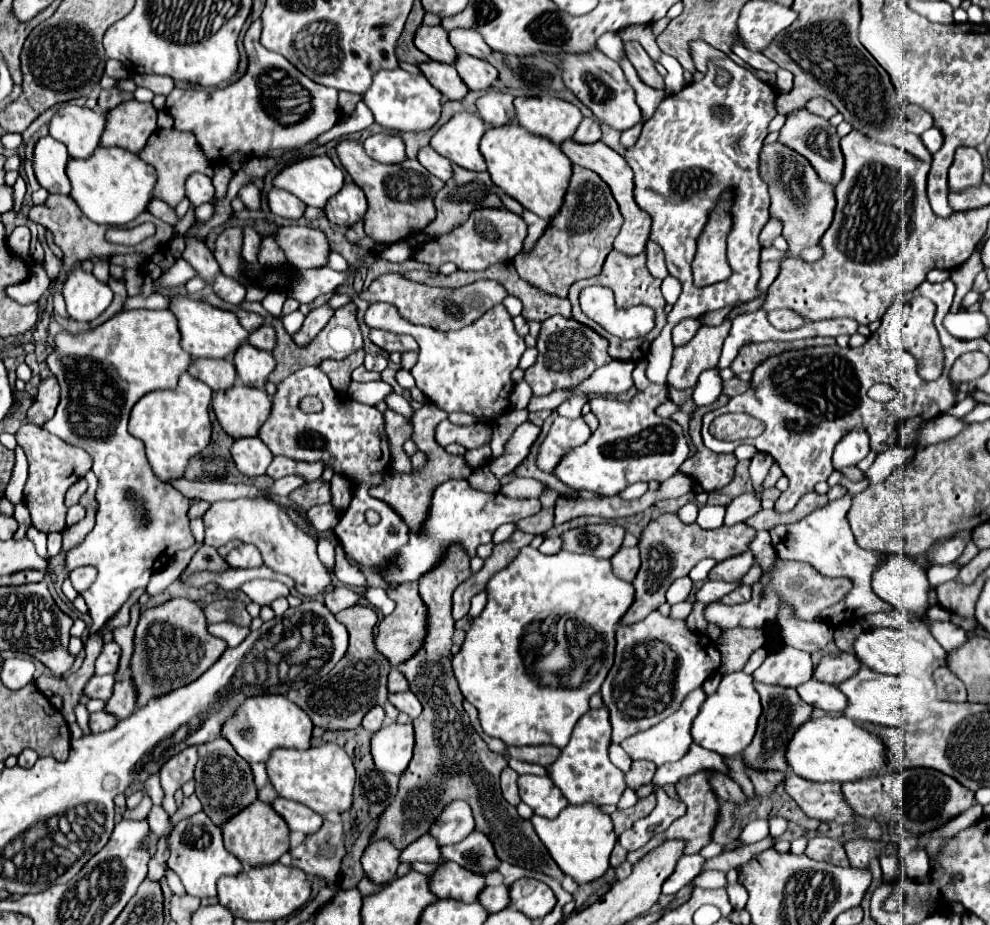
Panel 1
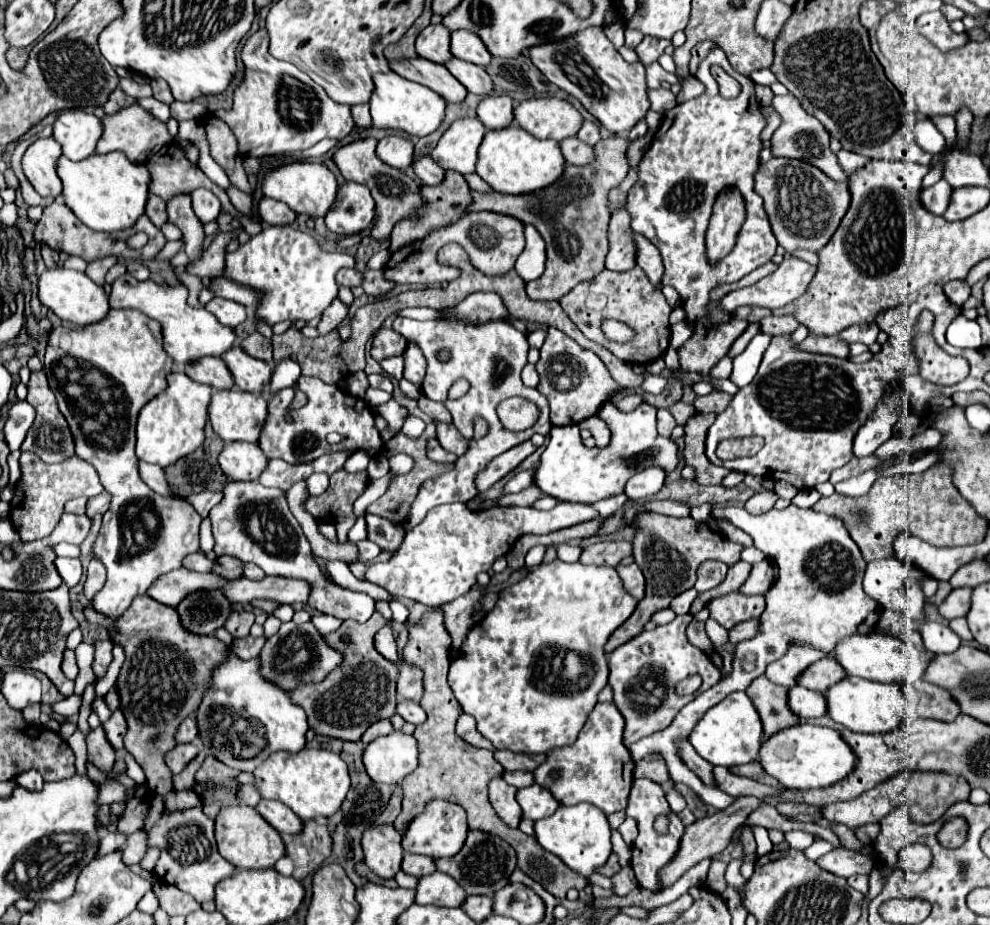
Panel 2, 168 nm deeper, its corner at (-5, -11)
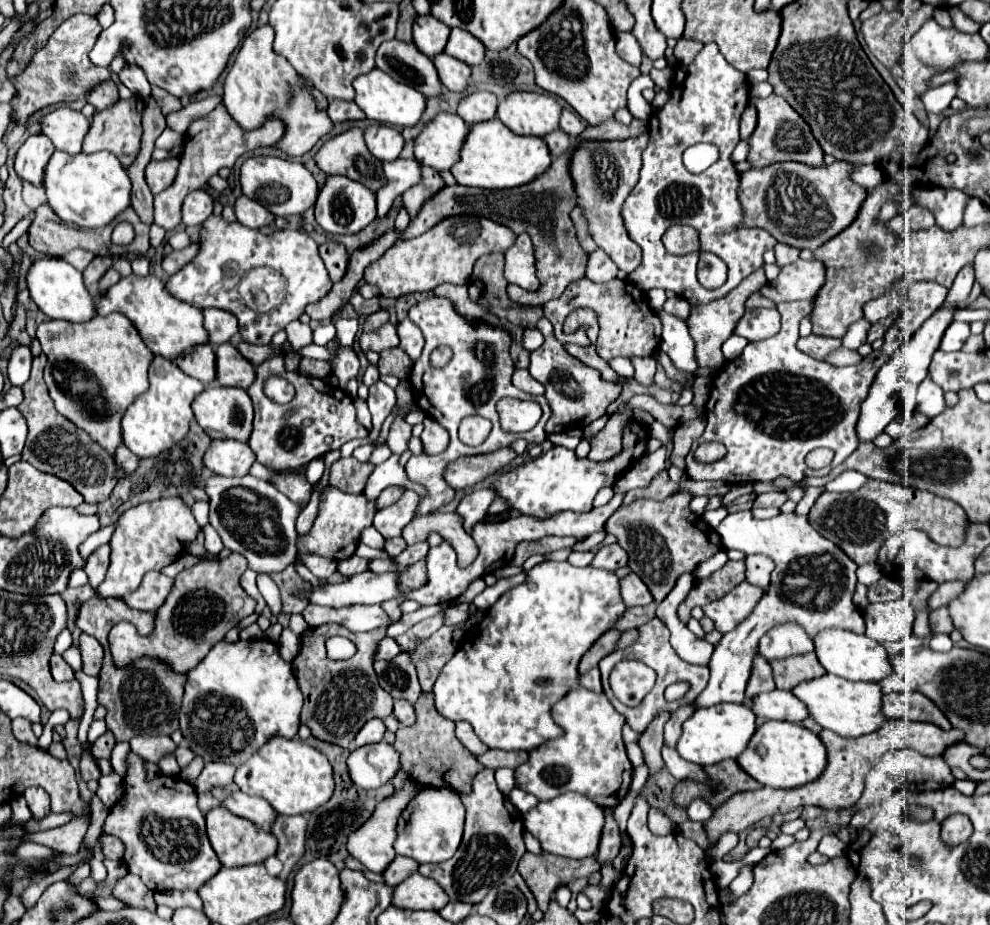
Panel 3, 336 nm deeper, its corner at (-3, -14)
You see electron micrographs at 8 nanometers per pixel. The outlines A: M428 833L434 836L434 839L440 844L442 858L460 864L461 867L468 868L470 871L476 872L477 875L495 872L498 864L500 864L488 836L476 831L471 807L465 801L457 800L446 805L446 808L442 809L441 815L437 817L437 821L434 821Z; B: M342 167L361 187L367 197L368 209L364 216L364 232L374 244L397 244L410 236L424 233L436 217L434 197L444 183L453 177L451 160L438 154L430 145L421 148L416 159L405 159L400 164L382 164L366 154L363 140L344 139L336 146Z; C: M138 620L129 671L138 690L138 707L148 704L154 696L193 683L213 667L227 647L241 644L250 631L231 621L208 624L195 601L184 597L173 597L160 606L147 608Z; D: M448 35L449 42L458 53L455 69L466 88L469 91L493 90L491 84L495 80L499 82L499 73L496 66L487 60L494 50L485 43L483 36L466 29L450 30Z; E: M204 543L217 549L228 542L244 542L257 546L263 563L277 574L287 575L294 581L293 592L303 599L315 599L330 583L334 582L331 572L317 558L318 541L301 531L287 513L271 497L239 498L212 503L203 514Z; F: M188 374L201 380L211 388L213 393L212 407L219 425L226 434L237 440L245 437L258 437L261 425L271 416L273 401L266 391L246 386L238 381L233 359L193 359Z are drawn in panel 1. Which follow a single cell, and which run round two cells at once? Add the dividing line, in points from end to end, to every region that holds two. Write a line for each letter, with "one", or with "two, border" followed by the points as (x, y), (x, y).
A: two, border (475, 831), (470, 832), (461, 841), (440, 847)
B: two, border (415, 159), (418, 159), (426, 169), (444, 182)
C: two, border (208, 624), (206, 629), (213, 635), (220, 637), (228, 646)
D: two, border (458, 54), (463, 52), (486, 59)
E: one
F: two, border (238, 382), (225, 389), (213, 394)

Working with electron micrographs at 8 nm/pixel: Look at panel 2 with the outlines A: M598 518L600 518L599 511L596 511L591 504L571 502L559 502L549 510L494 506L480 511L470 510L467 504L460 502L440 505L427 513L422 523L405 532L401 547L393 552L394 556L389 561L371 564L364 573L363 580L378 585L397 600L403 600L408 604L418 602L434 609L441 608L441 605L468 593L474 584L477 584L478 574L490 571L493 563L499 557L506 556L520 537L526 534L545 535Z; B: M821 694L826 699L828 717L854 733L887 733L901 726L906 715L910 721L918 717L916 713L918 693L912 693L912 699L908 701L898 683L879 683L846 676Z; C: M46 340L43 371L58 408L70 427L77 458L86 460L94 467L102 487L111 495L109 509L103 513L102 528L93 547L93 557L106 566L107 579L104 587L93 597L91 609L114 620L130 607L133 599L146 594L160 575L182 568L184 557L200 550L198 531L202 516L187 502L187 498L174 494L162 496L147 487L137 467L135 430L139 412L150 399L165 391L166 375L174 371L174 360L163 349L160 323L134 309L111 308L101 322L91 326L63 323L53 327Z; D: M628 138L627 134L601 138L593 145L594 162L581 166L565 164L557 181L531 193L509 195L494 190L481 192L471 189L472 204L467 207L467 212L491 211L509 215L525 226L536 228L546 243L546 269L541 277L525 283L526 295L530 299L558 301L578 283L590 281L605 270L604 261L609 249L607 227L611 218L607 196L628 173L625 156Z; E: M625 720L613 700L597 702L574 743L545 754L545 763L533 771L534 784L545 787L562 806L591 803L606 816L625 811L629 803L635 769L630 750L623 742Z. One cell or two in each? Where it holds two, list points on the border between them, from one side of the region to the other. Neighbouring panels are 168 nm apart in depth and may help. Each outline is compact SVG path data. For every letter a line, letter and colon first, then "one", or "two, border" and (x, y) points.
A: one
B: one
C: one
D: one
E: one

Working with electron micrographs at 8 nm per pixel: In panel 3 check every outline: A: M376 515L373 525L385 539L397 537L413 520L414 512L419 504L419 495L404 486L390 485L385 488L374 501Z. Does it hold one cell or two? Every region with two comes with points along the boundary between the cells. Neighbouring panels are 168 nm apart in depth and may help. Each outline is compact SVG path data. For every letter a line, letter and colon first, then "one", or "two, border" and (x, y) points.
A: two, border (407, 489), (397, 501), (377, 511)

